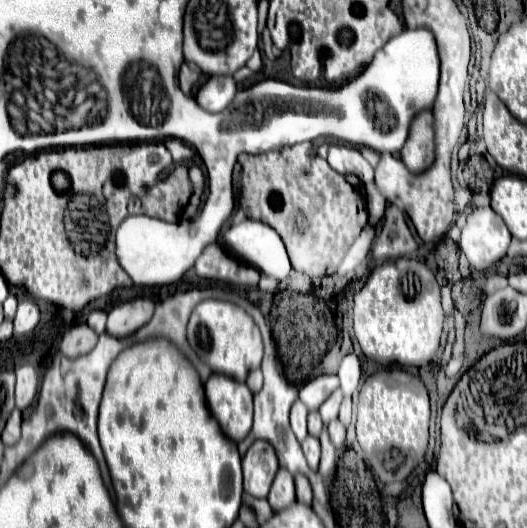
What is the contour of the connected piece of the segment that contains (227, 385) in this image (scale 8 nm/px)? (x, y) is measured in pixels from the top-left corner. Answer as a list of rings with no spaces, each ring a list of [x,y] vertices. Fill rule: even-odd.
[[[211,374],[205,382],[205,394],[223,434],[233,442],[241,442],[253,422],[253,394],[249,386],[223,374]]]

